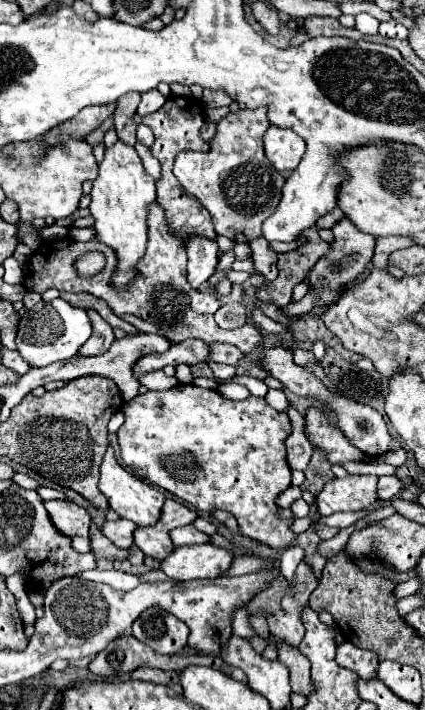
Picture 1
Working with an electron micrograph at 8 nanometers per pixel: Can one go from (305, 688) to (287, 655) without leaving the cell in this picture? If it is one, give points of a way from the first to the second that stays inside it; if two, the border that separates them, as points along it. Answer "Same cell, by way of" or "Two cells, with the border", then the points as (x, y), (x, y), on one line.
Same cell, by way of (296, 671)

